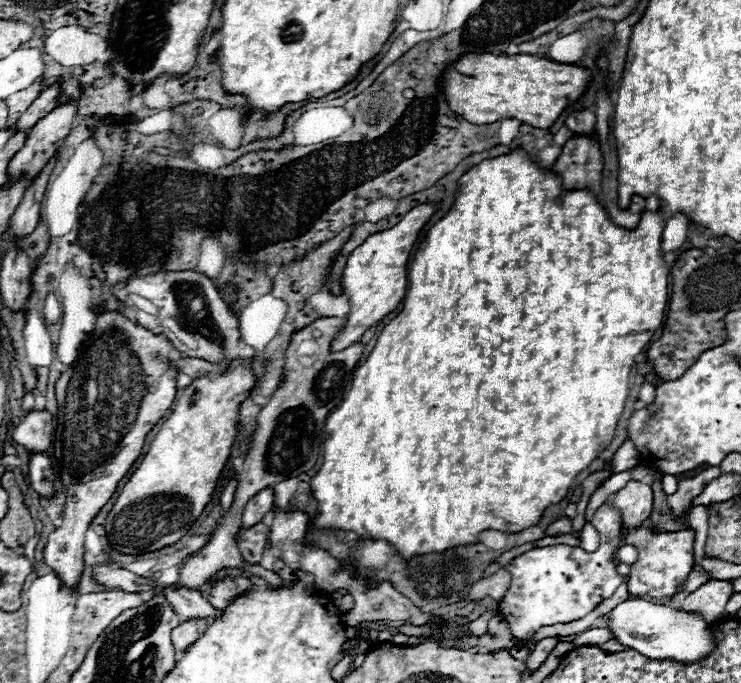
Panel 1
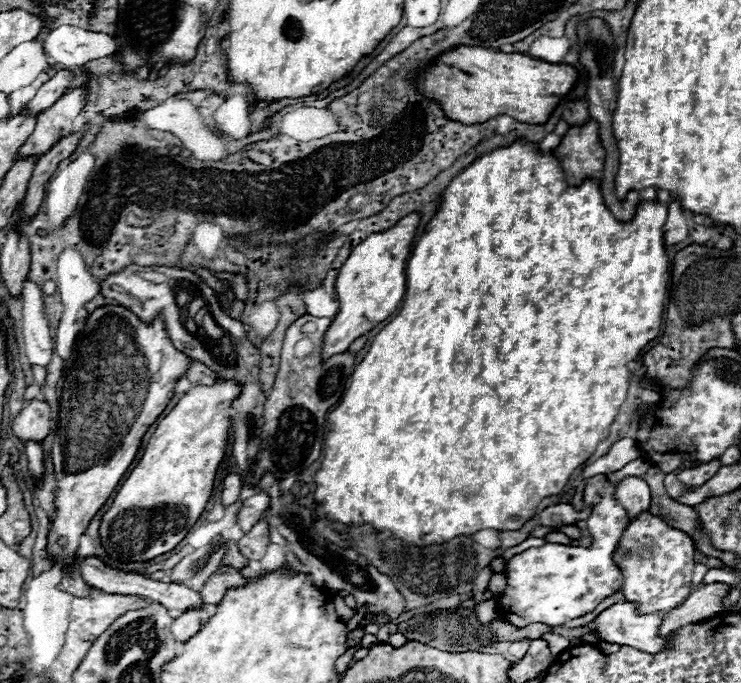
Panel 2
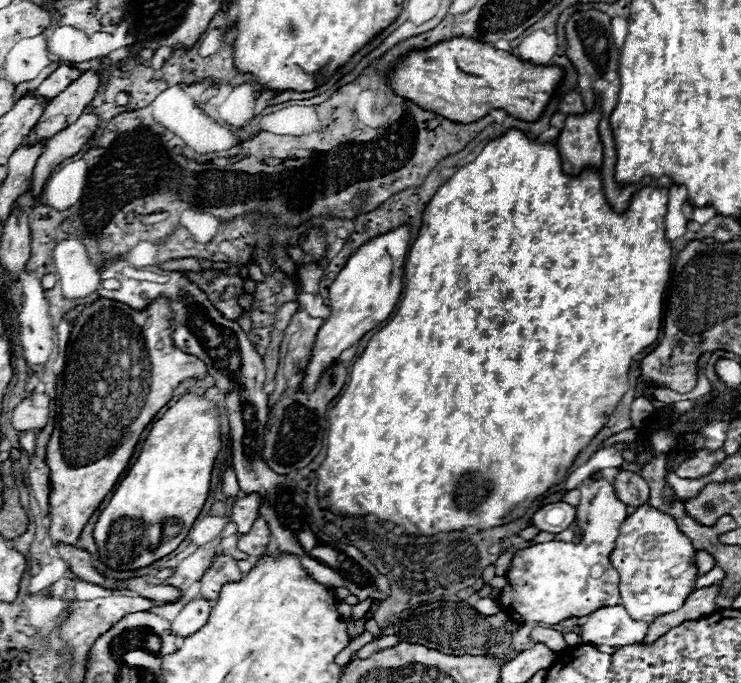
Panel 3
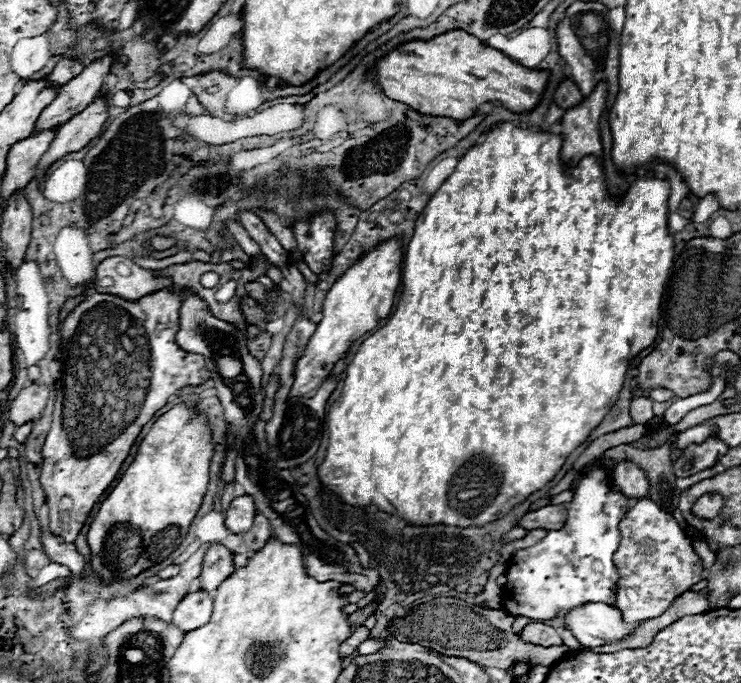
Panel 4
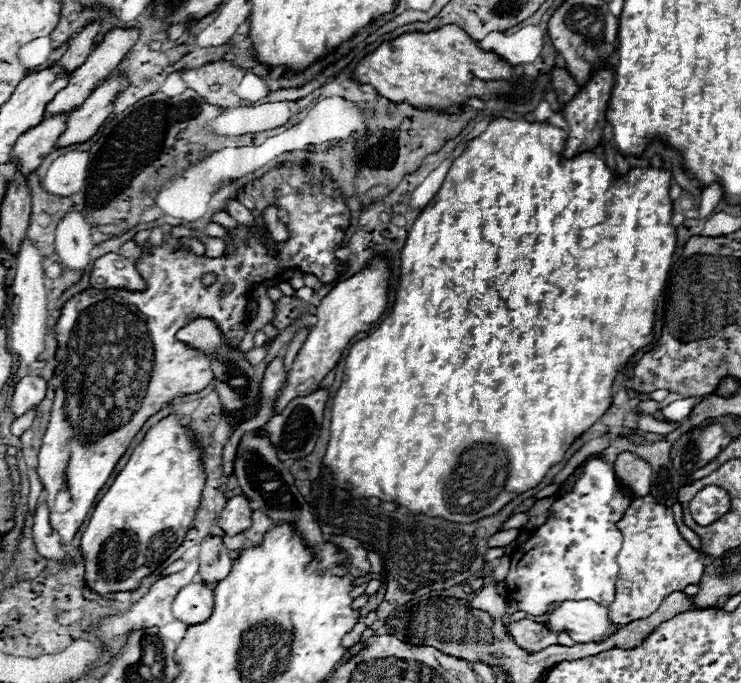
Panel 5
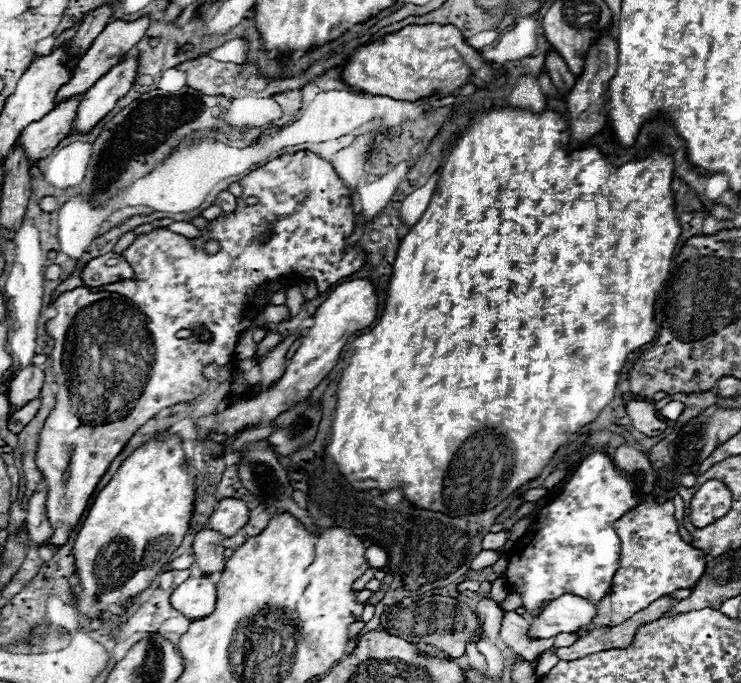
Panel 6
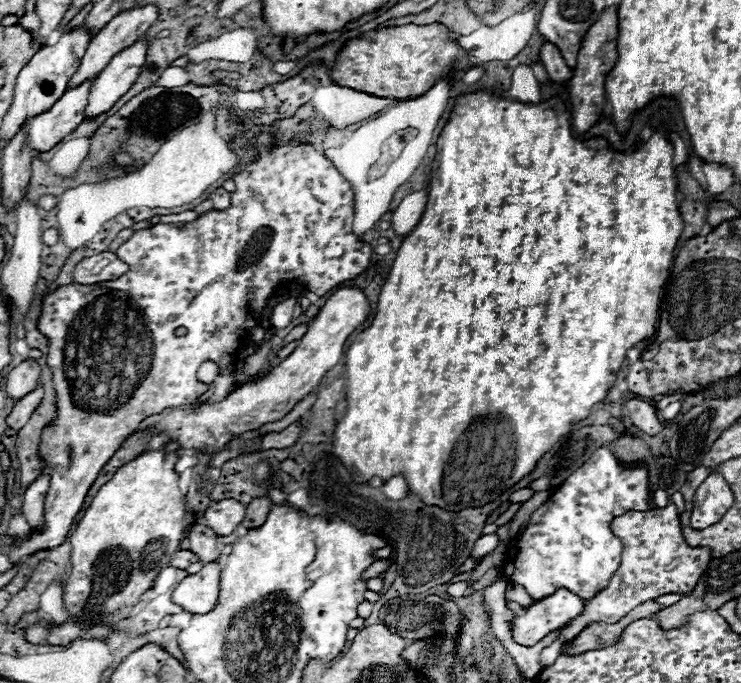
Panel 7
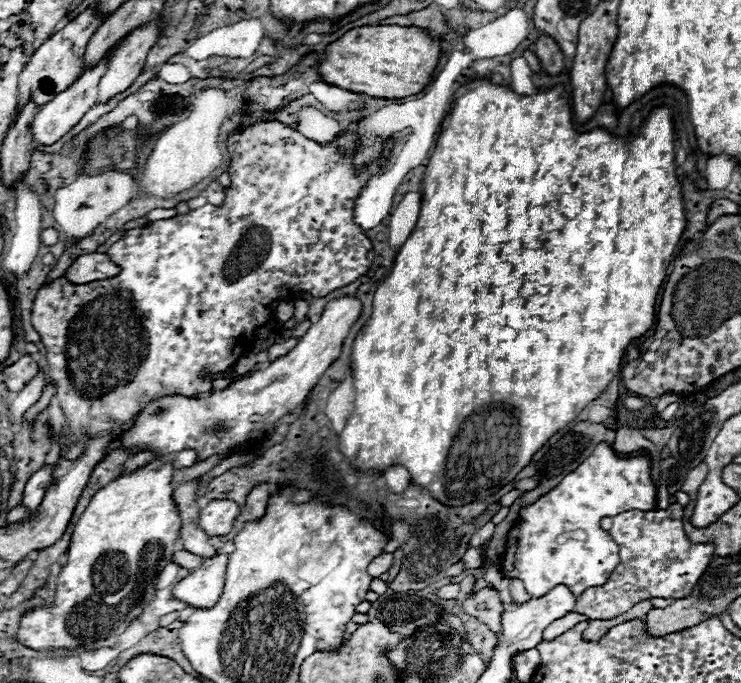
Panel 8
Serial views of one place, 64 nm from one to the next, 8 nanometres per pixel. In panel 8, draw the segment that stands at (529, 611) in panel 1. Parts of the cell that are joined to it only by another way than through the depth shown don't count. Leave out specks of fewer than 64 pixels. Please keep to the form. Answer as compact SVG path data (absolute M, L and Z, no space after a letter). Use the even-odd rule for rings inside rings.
M600 442L592 454L570 472L556 488L540 496L534 504L528 504L518 512L518 522L506 534L502 568L506 578L518 578L524 582L530 596L542 596L556 584L566 584L574 596L592 586L608 582L612 570L618 564L618 544L600 528L600 518L616 516L624 510L654 510L656 508L656 486L650 478L650 458L640 452L632 456L618 454L610 444Z

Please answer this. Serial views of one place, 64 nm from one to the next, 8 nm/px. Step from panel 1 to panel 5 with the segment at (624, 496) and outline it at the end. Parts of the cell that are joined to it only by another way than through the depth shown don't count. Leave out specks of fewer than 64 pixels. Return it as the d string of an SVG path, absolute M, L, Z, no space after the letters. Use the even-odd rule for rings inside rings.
M620 452L614 462L614 472L628 486L630 492L638 496L650 494L652 468L646 460L638 458L634 452Z

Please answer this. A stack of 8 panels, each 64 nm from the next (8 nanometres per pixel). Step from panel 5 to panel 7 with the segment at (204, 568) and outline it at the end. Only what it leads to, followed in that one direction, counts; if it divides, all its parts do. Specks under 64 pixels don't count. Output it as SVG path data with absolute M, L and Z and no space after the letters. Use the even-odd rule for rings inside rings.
M200 516L190 526L188 542L190 542L188 550L194 552L200 560L204 560L204 564L212 562L212 560L216 560L220 556L220 552L216 550L216 534L208 526L204 526Z

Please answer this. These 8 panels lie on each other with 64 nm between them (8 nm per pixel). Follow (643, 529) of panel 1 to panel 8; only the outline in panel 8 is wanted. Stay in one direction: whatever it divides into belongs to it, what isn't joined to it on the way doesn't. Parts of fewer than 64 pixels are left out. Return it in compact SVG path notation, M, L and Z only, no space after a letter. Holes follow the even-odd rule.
M678 502L666 510L628 510L616 514L608 534L618 544L620 564L610 574L608 582L598 588L588 588L576 596L574 612L586 614L590 620L612 618L626 612L634 604L650 598L684 598L692 592L704 570L714 558L714 544L694 544L684 532L684 506Z

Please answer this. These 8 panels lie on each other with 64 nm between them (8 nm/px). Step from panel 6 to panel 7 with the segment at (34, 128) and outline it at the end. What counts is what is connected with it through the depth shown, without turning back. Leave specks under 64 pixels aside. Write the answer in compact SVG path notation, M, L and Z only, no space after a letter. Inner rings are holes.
M86 80L80 86L66 90L48 112L42 112L30 120L28 142L34 152L54 148L66 134L78 128L84 118L90 86L92 80Z

